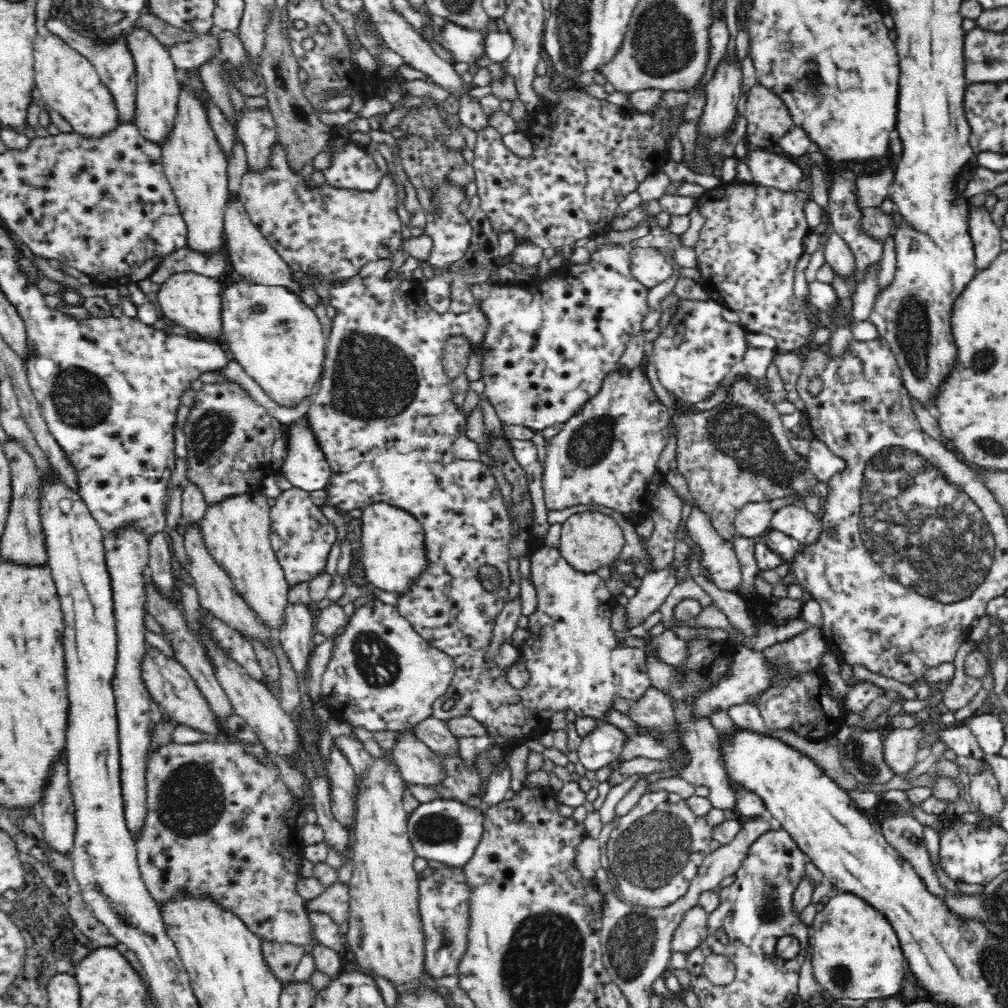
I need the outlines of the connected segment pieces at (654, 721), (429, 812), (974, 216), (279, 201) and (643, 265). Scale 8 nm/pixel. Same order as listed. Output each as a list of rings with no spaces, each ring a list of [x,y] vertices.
[[[652,685],[632,704],[628,714],[642,726],[668,728],[672,726],[676,712],[665,692]]]
[[[454,798],[435,799],[420,803],[407,815],[407,833],[417,856],[437,860],[448,866],[464,866],[483,835],[482,813]]]
[[[972,205],[969,225],[975,244],[976,268],[978,268],[978,270],[984,270],[984,268],[988,268],[988,266],[994,262],[994,258],[1000,256],[1000,253],[1002,252],[1002,234],[1000,233],[1000,228],[992,222],[992,217],[984,206],[977,209],[974,205]]]
[[[280,145],[273,150],[271,167],[263,173],[247,172],[242,177],[240,187],[240,205],[244,208],[250,222],[258,228],[262,236],[276,249],[276,252],[293,270],[303,271],[309,277],[324,282],[330,278],[348,278],[360,270],[360,266],[368,260],[376,260],[382,256],[393,256],[394,252],[403,247],[423,263],[430,256],[433,238],[426,232],[419,237],[411,237],[403,241],[401,221],[398,216],[398,192],[400,184],[396,182],[392,170],[382,175],[380,184],[372,192],[353,188],[334,188],[324,183],[307,190],[303,177],[290,171],[284,151]]]
[[[636,246],[629,251],[630,272],[648,289],[666,282],[674,275],[672,263],[658,249]]]

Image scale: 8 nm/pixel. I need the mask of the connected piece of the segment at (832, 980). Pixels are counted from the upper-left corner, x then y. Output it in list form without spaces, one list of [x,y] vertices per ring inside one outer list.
[[[833,893],[819,904],[811,930],[811,945],[814,974],[830,998],[892,997],[906,976],[904,955],[892,925],[852,893]]]

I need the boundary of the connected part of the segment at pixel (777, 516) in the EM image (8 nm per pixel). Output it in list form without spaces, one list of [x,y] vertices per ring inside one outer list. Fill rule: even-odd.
[[[793,502],[773,512],[770,529],[785,532],[806,546],[813,544],[820,534],[821,519],[807,510],[805,504]]]

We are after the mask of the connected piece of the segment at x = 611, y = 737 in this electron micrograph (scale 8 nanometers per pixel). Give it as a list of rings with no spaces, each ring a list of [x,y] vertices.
[[[606,722],[600,723],[582,739],[577,750],[579,760],[592,776],[596,770],[618,760],[626,742],[628,735],[622,728]]]

